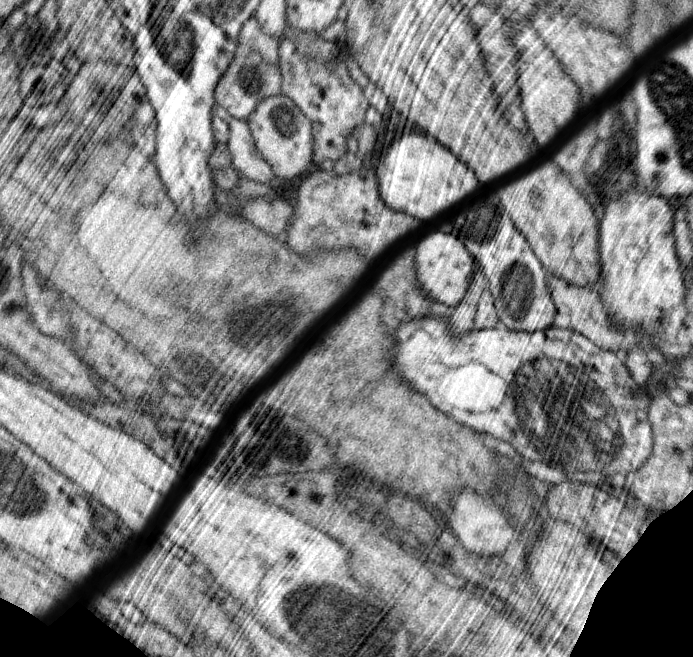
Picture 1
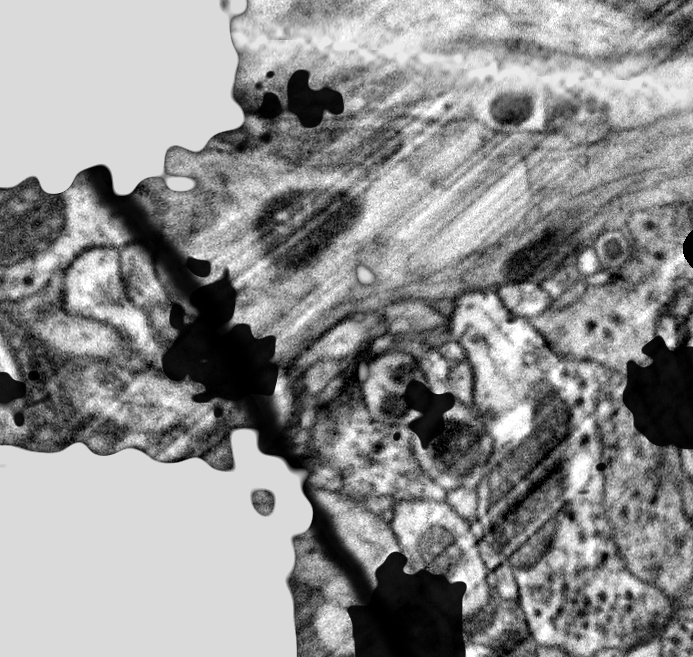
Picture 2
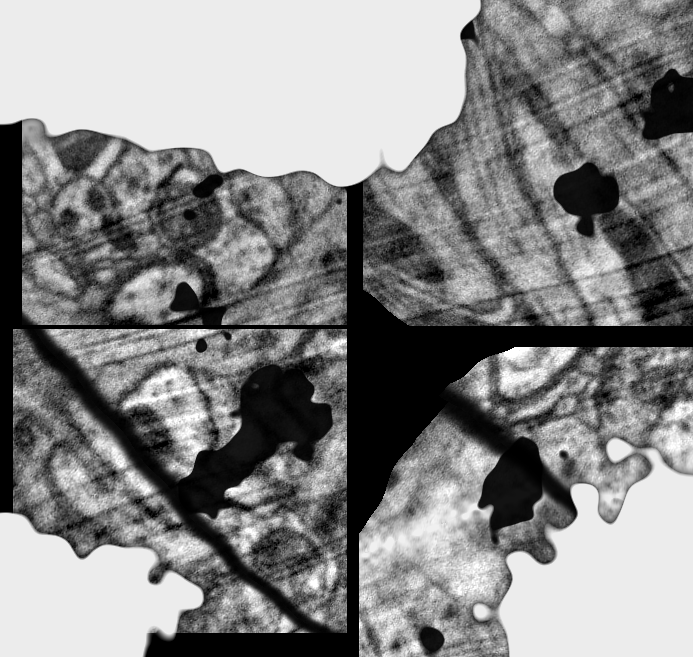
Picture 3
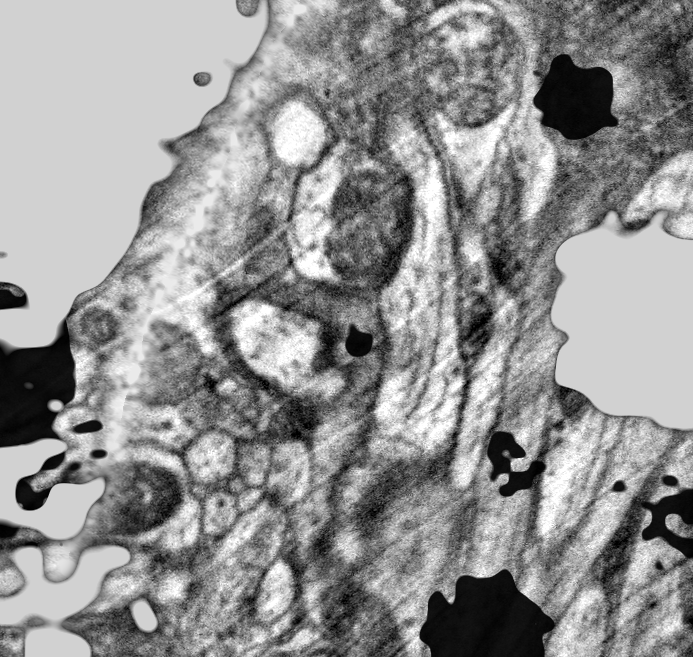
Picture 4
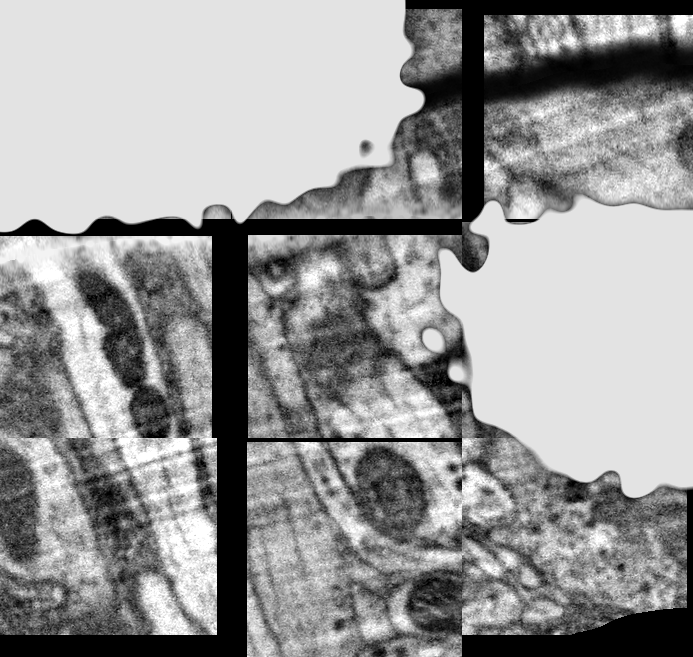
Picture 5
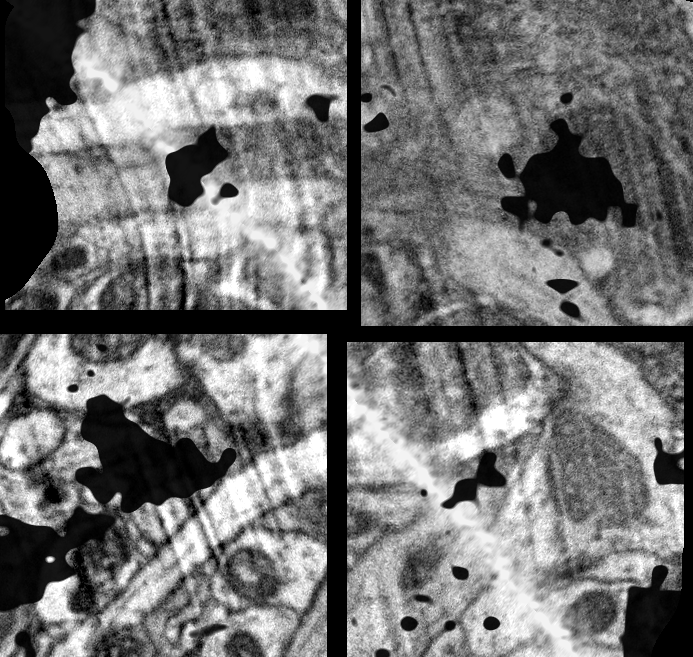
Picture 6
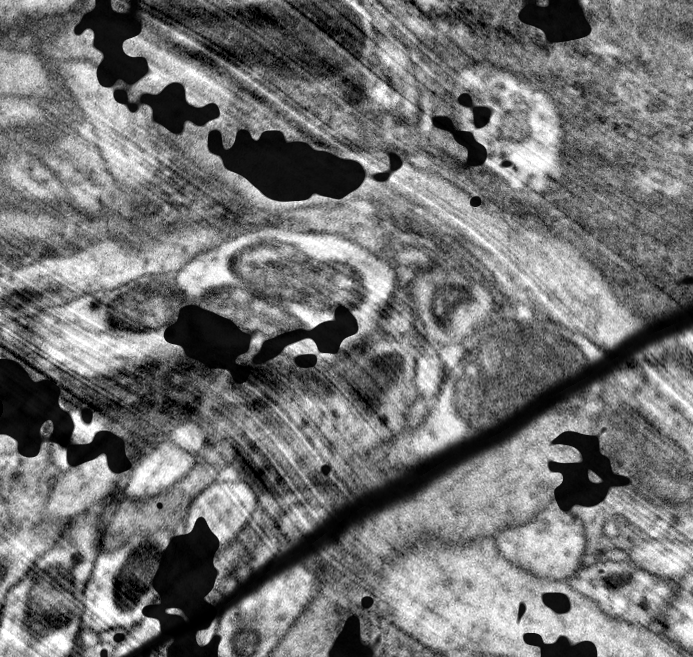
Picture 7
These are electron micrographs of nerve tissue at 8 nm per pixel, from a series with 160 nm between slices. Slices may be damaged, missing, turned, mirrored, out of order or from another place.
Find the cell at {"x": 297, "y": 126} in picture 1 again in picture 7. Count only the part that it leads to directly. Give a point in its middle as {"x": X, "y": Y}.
{"x": 214, "y": 518}

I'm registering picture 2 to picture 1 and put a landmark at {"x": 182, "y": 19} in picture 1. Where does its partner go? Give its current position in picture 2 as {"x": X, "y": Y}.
{"x": 536, "y": 409}

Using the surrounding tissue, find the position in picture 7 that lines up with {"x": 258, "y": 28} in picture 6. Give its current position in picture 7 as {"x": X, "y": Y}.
{"x": 294, "y": 57}

